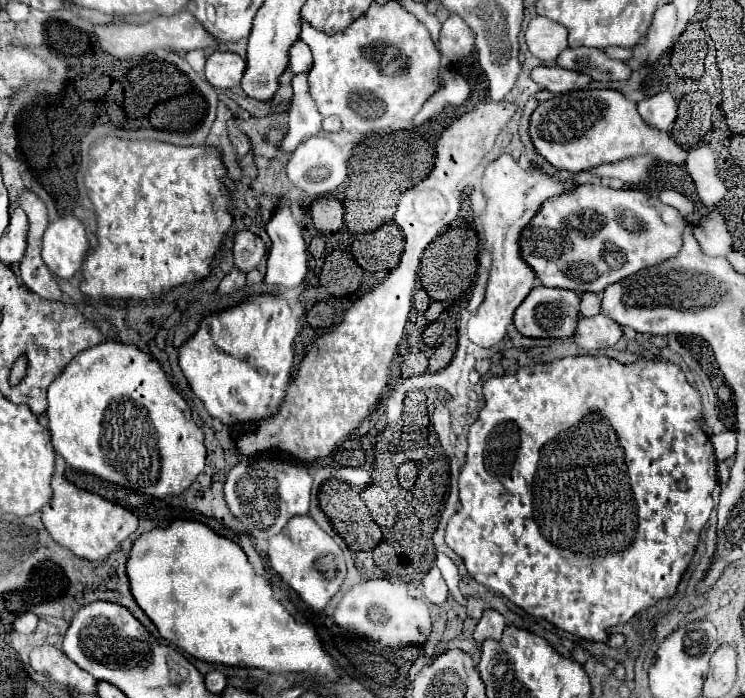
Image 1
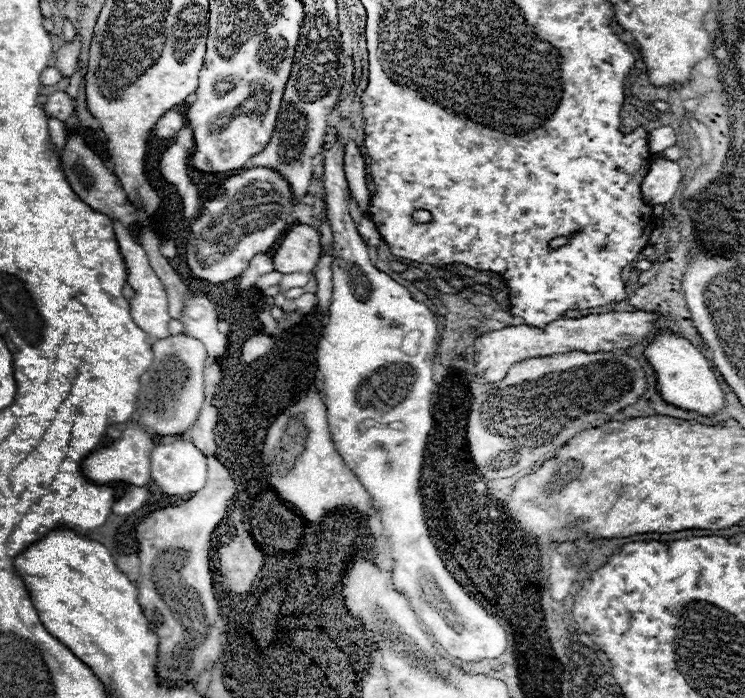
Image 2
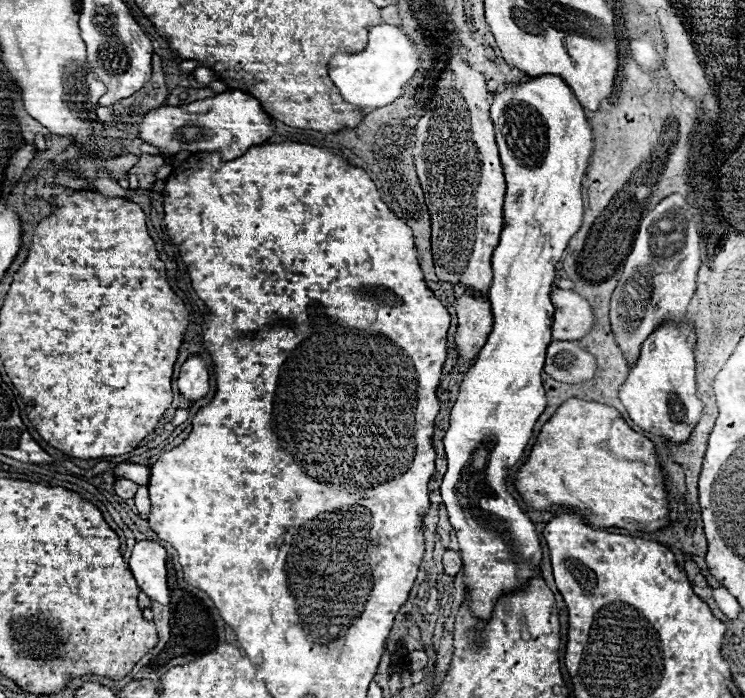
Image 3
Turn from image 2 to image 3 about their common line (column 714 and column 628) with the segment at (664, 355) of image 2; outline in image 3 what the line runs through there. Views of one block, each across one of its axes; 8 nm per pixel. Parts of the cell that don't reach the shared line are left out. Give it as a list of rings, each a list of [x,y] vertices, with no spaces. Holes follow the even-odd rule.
[[[684,320],[678,326],[668,322],[668,324],[660,326],[660,330],[650,334],[648,340],[642,344],[638,362],[630,368],[626,384],[620,388],[620,400],[626,406],[634,424],[638,424],[646,432],[652,432],[656,436],[670,440],[672,444],[682,444],[690,438],[690,432],[696,428],[696,424],[702,416],[702,410],[704,410],[704,404],[696,396],[696,382],[694,382],[694,364],[696,362],[694,362],[694,350],[688,344],[690,330],[692,330],[690,322]]]

